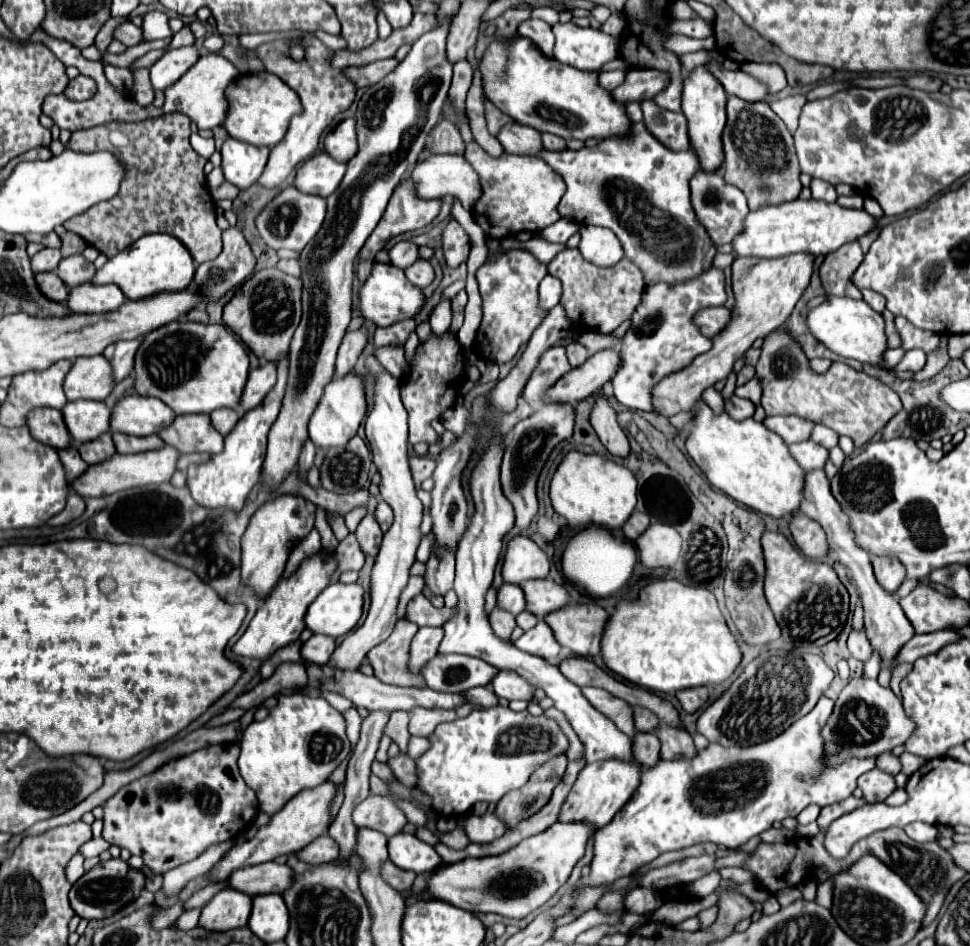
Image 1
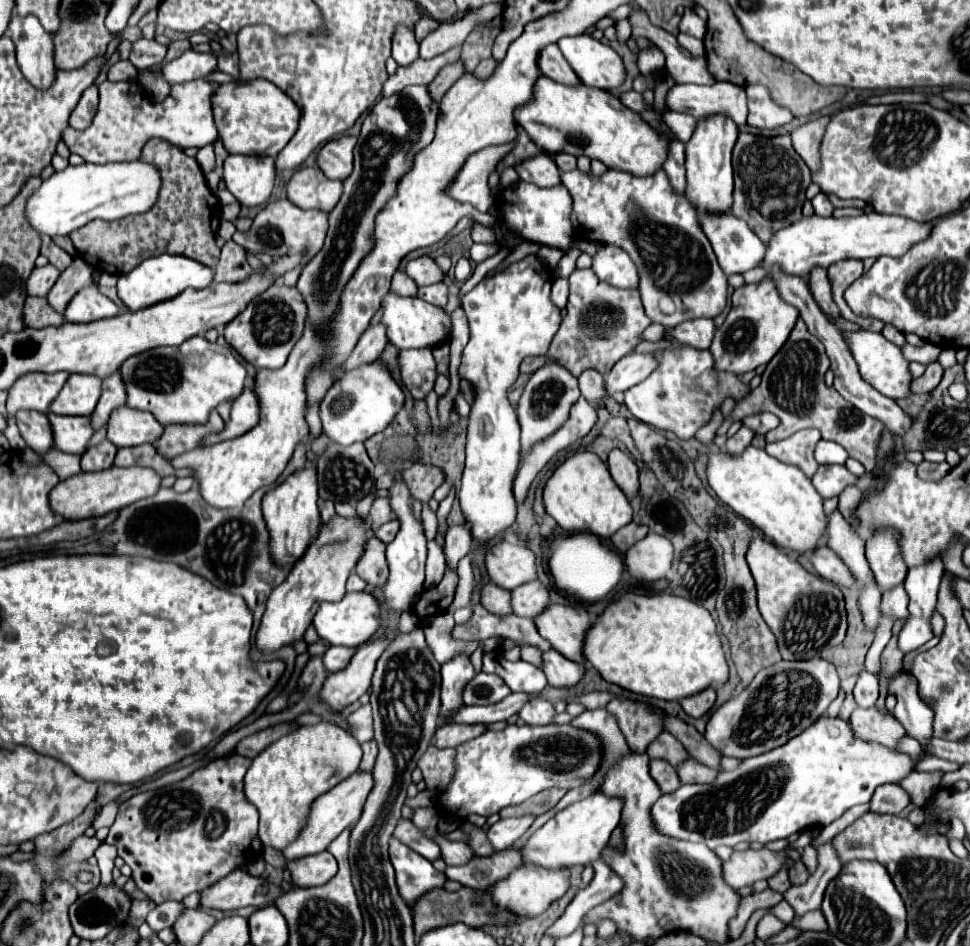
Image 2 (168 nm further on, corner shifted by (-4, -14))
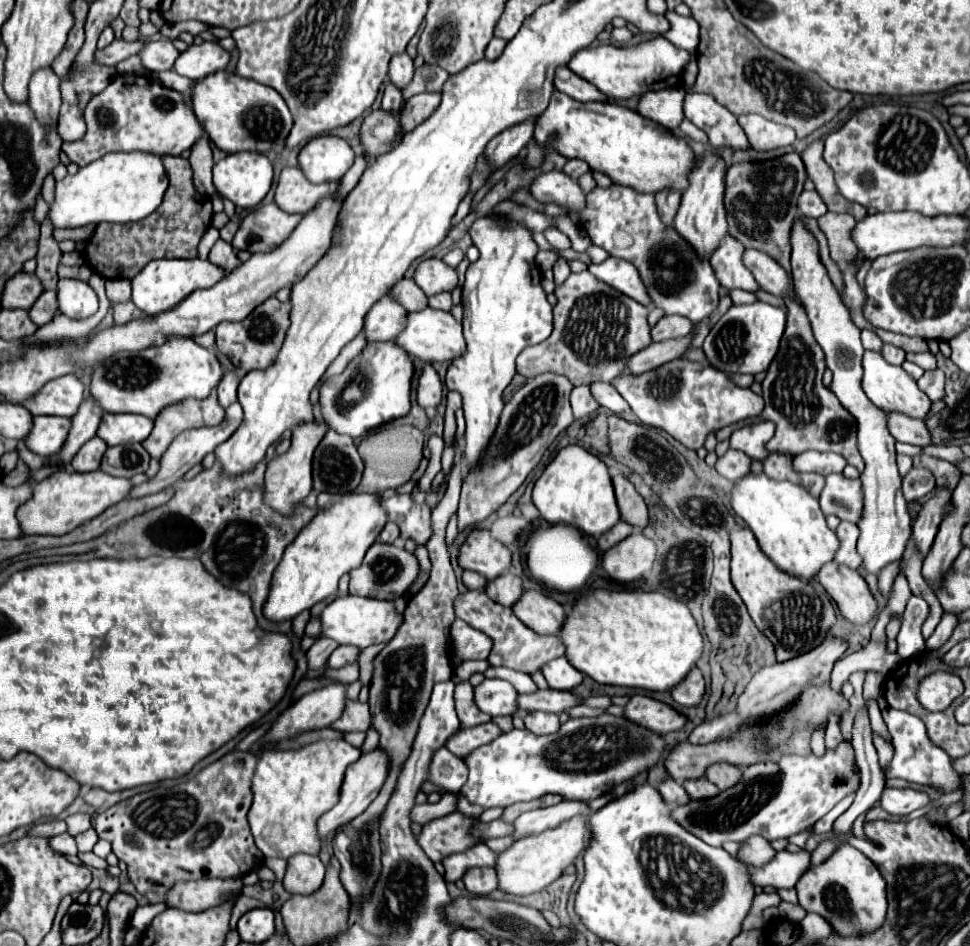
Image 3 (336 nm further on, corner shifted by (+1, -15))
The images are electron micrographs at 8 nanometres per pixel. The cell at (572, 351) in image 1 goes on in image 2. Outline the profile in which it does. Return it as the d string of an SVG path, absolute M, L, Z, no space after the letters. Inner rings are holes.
M583 371L579 375L579 389L581 389L581 395L587 399L587 401L599 401L605 397L605 387L603 387L603 375L599 371Z

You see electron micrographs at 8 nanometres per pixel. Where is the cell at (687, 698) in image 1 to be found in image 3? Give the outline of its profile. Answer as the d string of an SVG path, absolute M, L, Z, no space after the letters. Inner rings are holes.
M694 668L676 688L672 688L672 698L682 706L696 706L704 696L704 678L698 668Z

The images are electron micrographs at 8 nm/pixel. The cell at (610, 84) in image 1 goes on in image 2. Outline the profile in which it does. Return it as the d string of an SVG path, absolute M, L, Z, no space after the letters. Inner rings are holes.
M627 91L627 93L621 93L619 101L621 101L625 107L629 107L631 111L635 111L635 113L641 113L641 111L645 111L645 109L647 109L647 107L645 107L645 103L643 103L641 93L637 93L637 91Z

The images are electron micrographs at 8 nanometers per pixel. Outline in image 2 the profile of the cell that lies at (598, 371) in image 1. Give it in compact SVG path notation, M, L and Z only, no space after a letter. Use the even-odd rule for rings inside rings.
M629 353L619 359L613 369L605 375L607 395L615 395L619 391L627 391L629 387L647 379L647 375L657 367L657 361L651 353Z

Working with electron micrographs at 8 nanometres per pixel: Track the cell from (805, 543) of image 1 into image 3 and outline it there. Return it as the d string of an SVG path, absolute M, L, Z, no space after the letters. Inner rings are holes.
M828 562L818 574L818 582L836 602L840 614L852 624L868 624L874 620L878 602L870 594L866 580L852 568Z

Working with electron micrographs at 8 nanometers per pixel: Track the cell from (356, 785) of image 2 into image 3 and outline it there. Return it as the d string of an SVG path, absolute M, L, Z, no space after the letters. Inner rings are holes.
M380 746L370 752L362 752L362 756L354 764L350 764L346 770L340 802L318 820L320 836L324 838L328 832L336 832L338 826L348 824L352 818L356 818L356 814L362 814L368 808L368 804L378 796L378 792L384 784L384 776L388 776L388 756L384 756L384 752L380 752Z

